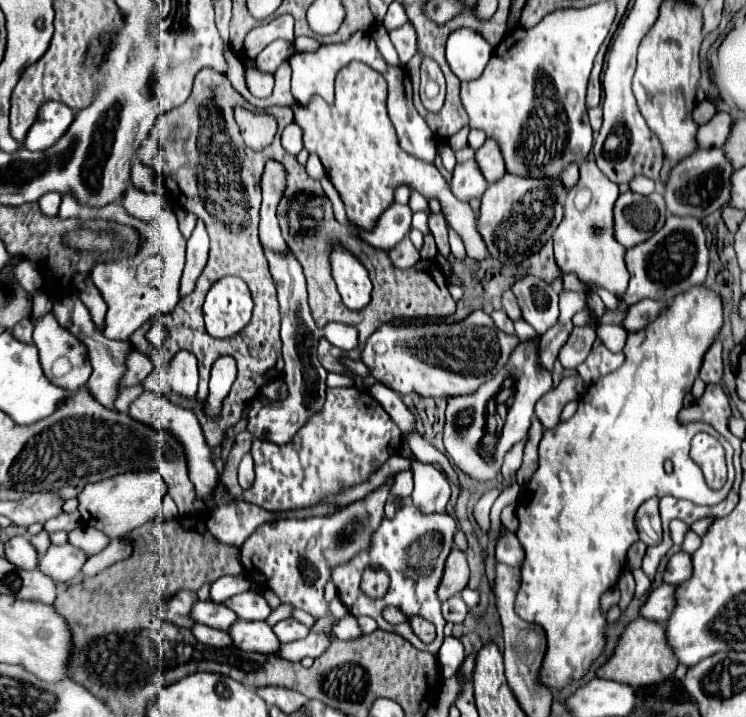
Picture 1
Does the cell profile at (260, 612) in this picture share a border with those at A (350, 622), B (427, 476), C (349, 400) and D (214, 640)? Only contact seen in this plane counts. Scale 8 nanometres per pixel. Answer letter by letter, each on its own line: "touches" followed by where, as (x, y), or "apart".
A: apart
B: apart
C: apart
D: apart

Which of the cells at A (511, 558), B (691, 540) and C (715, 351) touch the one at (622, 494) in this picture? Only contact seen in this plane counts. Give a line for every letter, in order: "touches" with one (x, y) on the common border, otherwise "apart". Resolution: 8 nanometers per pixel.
A: touches (522, 548)
B: apart
C: touches (703, 356)

